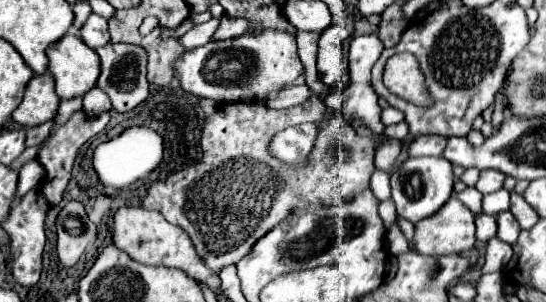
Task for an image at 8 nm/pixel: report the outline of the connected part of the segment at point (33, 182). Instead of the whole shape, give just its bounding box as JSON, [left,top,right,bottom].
[16,159,44,201]

